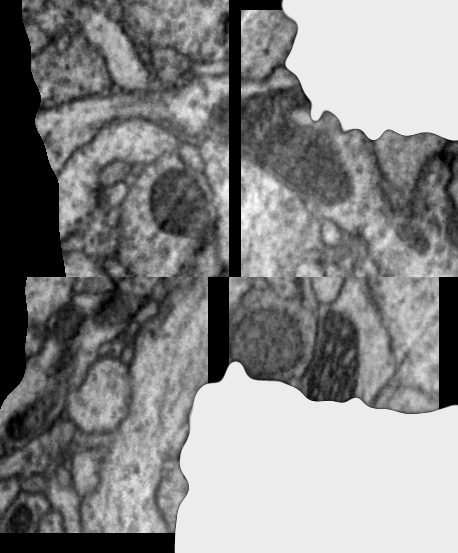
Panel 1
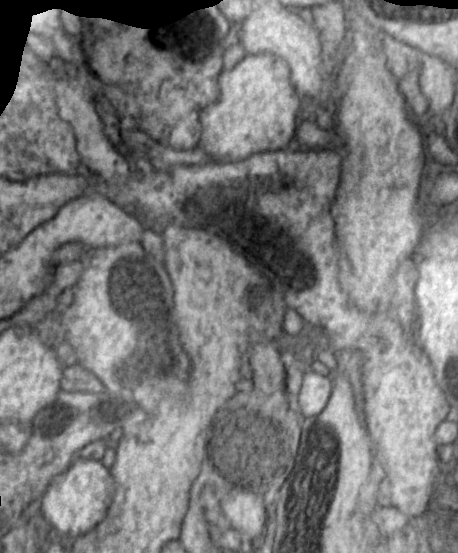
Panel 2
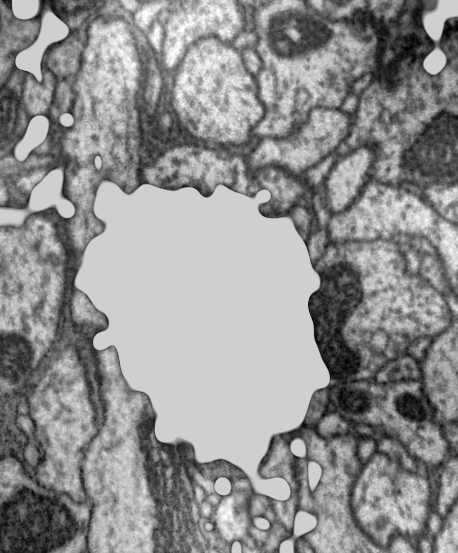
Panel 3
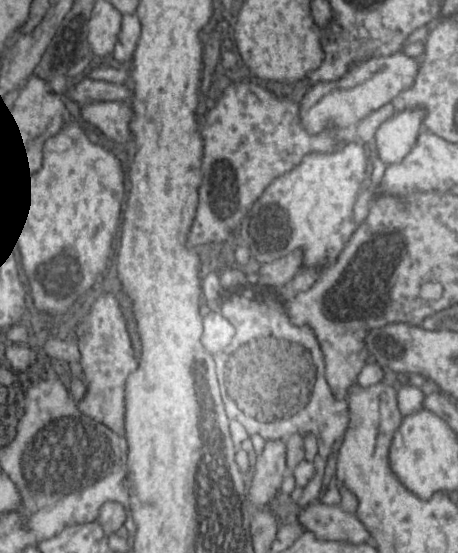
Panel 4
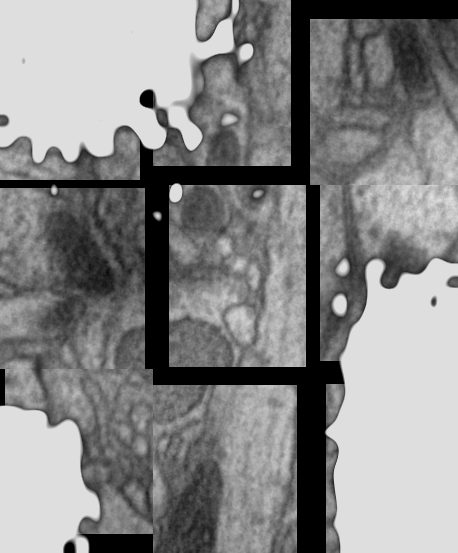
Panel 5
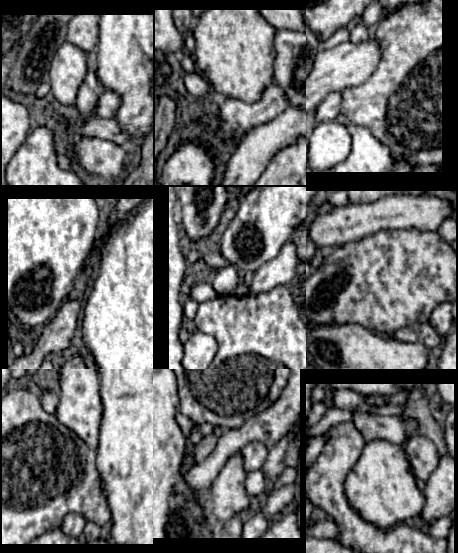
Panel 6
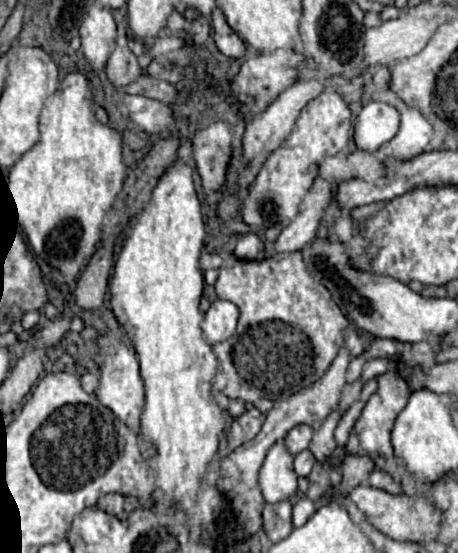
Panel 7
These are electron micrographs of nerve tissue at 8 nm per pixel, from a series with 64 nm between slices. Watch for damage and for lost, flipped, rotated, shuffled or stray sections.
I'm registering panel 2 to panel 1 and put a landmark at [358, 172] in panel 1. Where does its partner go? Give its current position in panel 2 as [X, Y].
[327, 265]

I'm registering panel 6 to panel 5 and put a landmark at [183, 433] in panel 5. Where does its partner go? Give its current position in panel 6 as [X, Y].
[202, 429]

